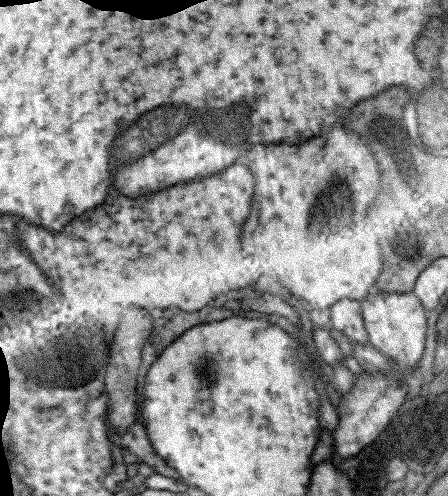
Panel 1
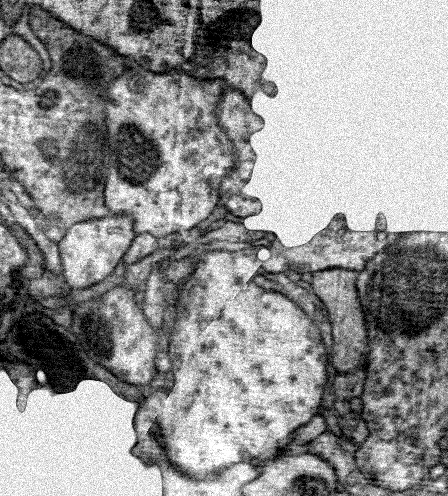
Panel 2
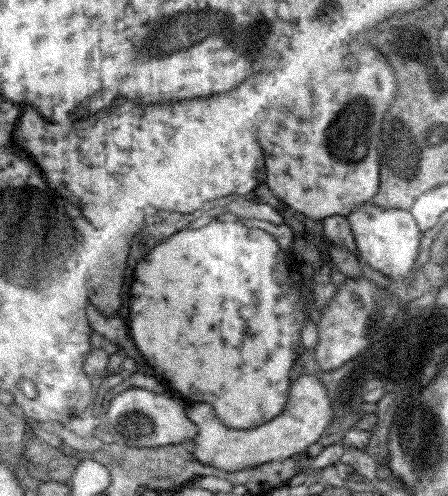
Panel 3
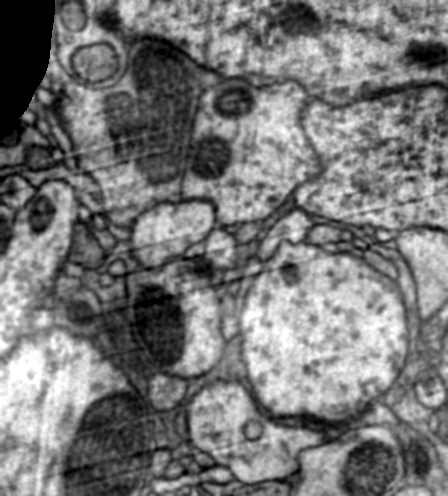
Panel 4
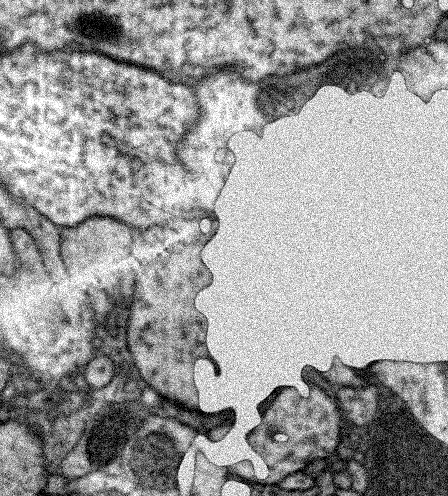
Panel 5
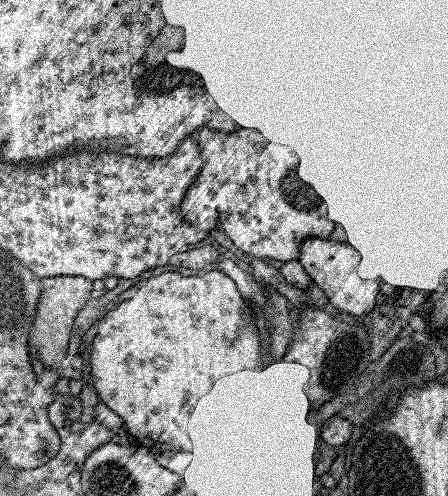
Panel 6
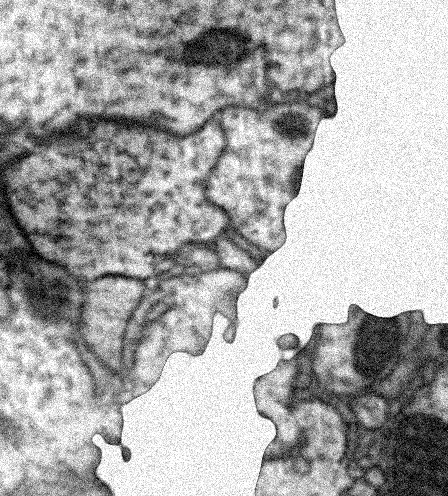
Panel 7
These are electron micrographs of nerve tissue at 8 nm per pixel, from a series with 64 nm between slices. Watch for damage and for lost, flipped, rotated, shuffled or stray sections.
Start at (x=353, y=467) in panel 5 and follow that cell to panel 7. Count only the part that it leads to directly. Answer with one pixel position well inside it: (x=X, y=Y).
(x=375, y=476)

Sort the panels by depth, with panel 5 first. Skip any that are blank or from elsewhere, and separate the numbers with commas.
5, 4, 7, 6, 2, 3, 1

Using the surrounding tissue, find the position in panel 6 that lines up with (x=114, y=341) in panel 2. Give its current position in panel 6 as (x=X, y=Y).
(x=323, y=370)

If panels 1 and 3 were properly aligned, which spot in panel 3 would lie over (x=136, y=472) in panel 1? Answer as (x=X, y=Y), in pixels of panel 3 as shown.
(x=115, y=365)

